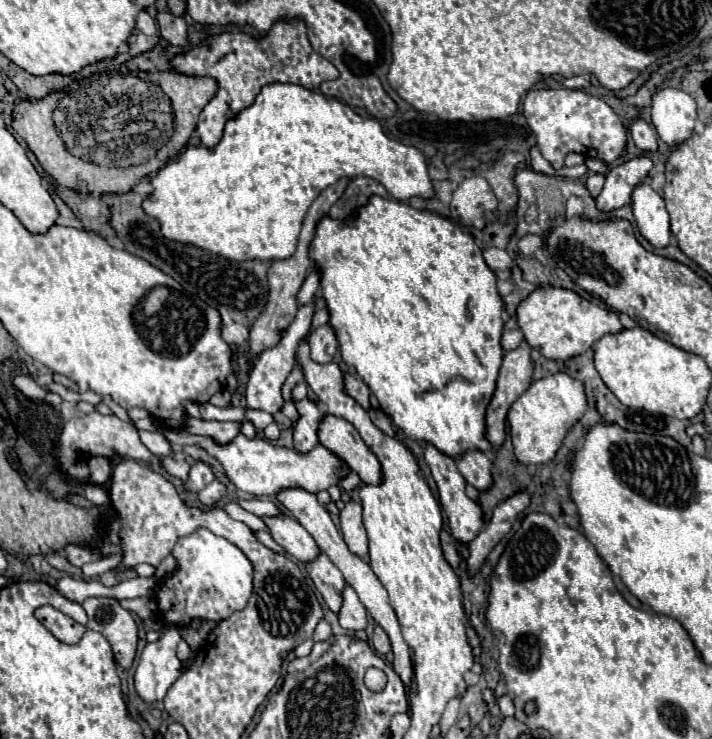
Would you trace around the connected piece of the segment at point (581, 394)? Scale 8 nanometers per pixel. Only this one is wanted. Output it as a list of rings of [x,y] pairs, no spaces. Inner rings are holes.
[[[556,372],[532,382],[532,386],[512,404],[508,422],[512,428],[514,454],[522,464],[546,464],[562,446],[568,430],[584,416],[588,408],[584,384],[566,372]]]

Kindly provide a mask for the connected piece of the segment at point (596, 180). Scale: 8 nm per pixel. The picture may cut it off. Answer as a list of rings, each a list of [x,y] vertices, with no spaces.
[[[590,174],[590,176],[588,176],[586,188],[588,188],[588,192],[590,192],[594,198],[600,194],[602,186],[604,186],[604,176],[602,176],[602,174]]]

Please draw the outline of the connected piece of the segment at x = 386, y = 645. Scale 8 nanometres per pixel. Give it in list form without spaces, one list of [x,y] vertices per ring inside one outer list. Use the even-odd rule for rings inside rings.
[[[376,626],[376,628],[374,628],[372,644],[374,644],[376,652],[380,652],[380,654],[388,654],[388,652],[390,652],[390,640],[388,640],[388,634],[386,634],[380,626]]]

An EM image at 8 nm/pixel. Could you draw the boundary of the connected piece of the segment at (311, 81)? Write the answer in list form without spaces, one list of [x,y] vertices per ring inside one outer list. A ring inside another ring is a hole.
[[[278,20],[268,36],[260,40],[244,32],[222,32],[220,36],[212,36],[208,38],[208,42],[192,48],[188,54],[176,56],[172,66],[174,70],[188,76],[214,76],[218,80],[218,92],[202,110],[196,126],[202,146],[208,150],[212,150],[220,142],[224,124],[228,120],[234,120],[244,108],[252,106],[262,86],[282,82],[300,84],[308,90],[318,90],[324,80],[336,80],[340,74],[332,62],[312,50],[304,22],[288,24],[282,20]]]

